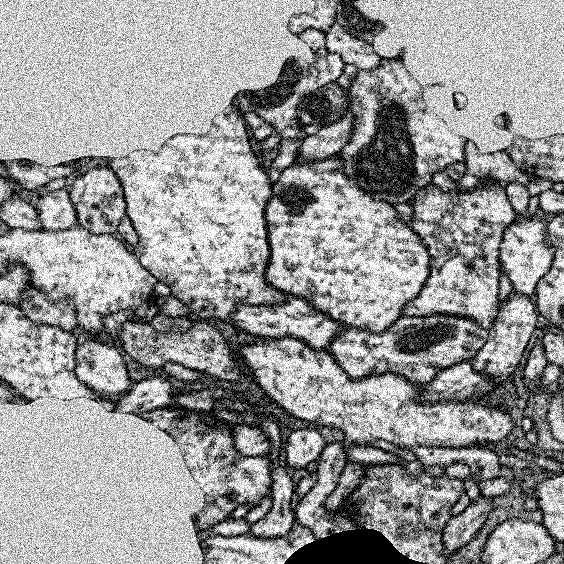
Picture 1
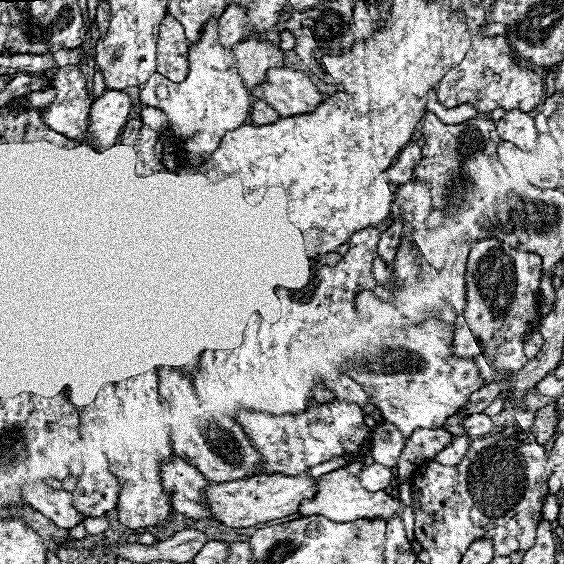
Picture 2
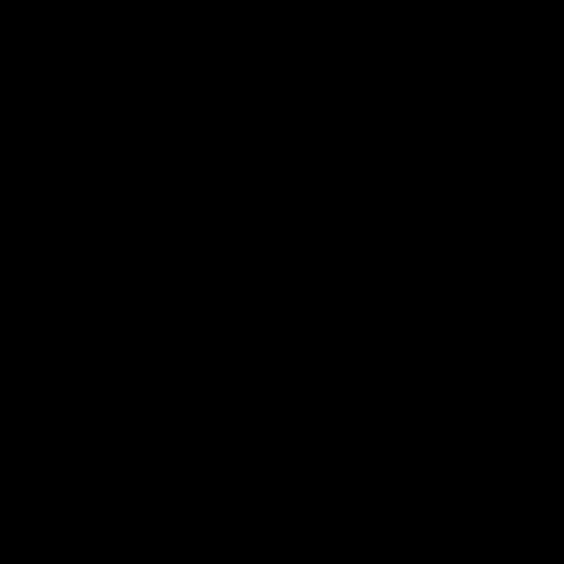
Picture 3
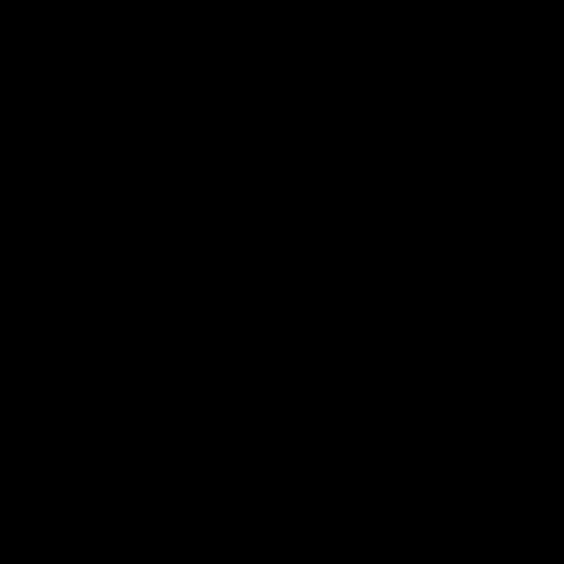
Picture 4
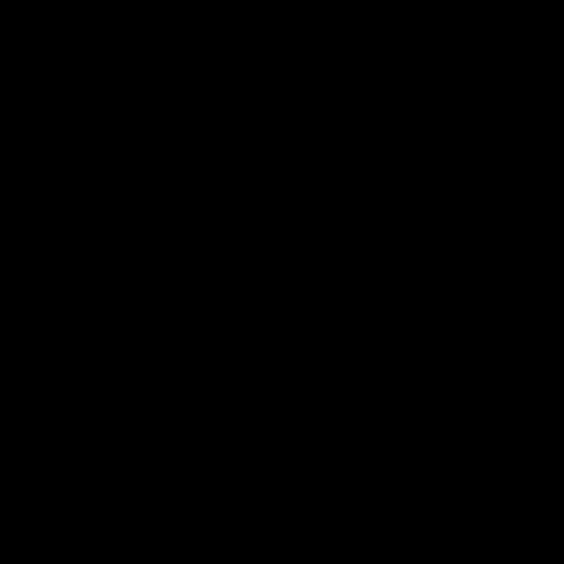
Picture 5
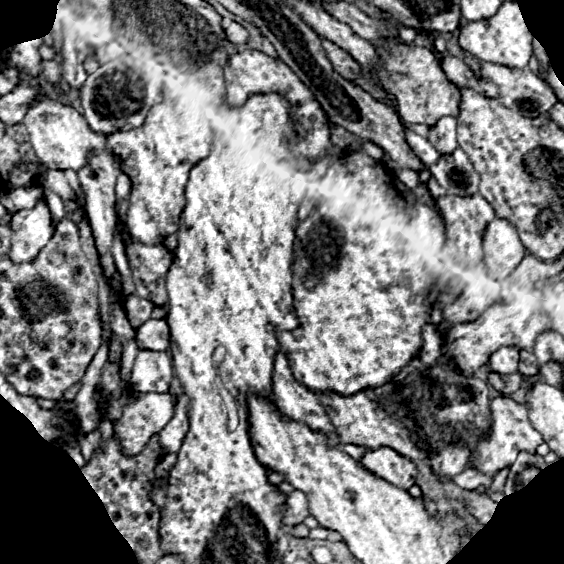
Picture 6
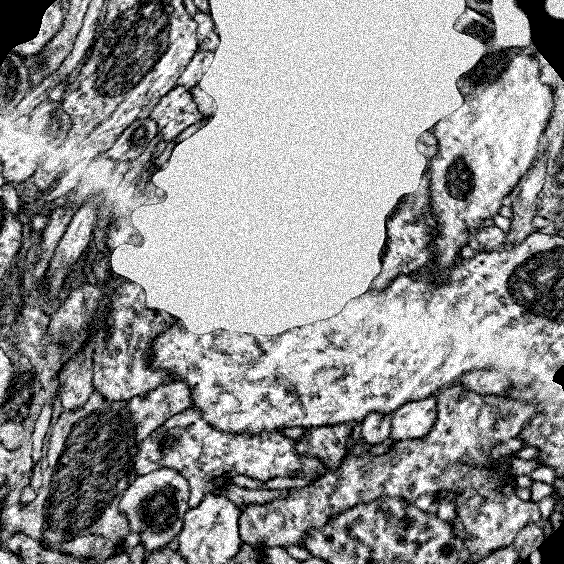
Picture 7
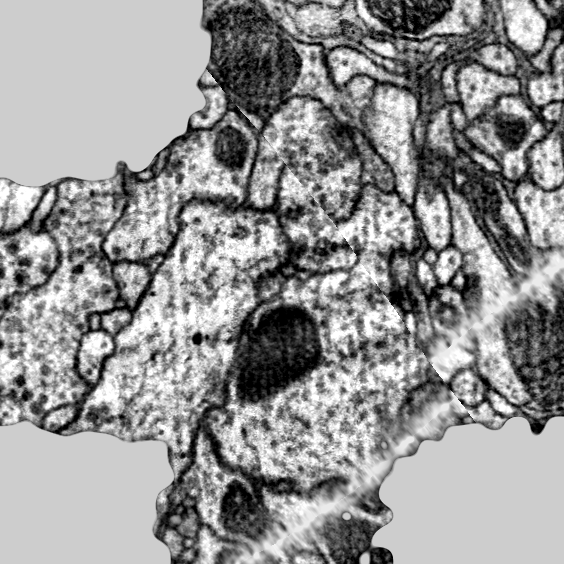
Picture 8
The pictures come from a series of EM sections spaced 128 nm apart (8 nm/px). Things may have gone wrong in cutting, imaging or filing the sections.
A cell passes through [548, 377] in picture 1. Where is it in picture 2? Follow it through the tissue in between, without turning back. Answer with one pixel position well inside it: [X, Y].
[214, 555]

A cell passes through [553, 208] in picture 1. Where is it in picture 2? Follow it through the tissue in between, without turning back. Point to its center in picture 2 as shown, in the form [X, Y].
[398, 555]

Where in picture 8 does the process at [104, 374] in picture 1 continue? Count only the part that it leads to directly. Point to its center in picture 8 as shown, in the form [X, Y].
[14, 195]

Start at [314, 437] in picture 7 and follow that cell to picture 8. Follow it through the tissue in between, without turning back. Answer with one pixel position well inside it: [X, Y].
[133, 279]

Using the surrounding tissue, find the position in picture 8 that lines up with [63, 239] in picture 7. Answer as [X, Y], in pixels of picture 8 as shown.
[428, 169]

